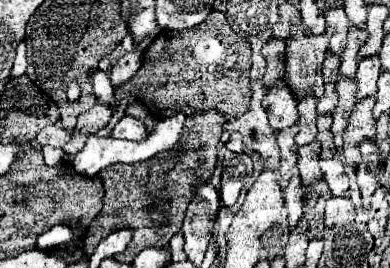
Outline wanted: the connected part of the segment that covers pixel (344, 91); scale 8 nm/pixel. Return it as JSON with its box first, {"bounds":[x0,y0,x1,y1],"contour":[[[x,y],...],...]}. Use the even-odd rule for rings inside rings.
{"bounds":[332,75,356,135],"contour":[[[338,75],[338,83],[336,83],[336,89],[338,89],[338,105],[332,113],[332,133],[338,135],[338,133],[344,133],[346,125],[348,125],[348,117],[352,113],[352,107],[356,103],[356,79],[348,79],[348,77],[342,77]]]}

